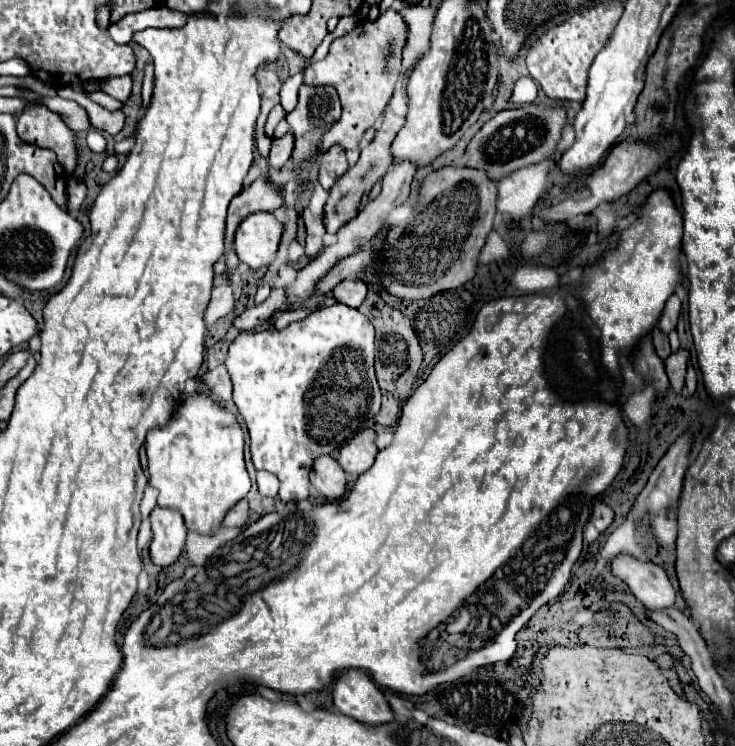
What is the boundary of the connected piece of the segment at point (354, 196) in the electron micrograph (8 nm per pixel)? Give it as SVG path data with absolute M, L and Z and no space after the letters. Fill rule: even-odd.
M387 111L383 115L383 123L381 123L379 131L375 133L373 141L361 151L359 161L341 179L337 179L337 183L331 187L331 193L329 193L329 199L327 199L327 205L325 205L325 227L327 227L327 233L337 233L339 227L343 227L345 223L349 223L351 219L357 217L357 213L361 209L361 203L365 205L367 193L371 191L371 187L387 173L387 167L391 163L389 145L395 139L395 135L399 133L399 129L403 127L403 123L405 123L403 117L397 117L397 115Z

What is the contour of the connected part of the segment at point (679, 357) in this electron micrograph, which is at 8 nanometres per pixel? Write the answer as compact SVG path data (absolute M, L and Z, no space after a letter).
M679 349L677 353L671 353L667 357L667 361L665 361L665 371L667 371L667 377L671 381L671 389L675 393L681 393L681 389L683 389L685 371L687 371L687 359L689 359L689 353Z

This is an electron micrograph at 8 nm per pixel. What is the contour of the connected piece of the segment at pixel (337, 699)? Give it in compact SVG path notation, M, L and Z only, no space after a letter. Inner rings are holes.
M347 669L335 679L333 703L339 713L367 727L377 727L395 719L385 695L361 669Z

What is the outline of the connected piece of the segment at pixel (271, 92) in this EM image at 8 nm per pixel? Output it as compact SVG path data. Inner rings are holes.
M259 69L255 77L257 77L257 83L259 83L259 91L261 91L261 113L259 115L261 115L261 143L263 143L263 139L265 139L263 127L265 127L269 111L273 109L273 105L279 103L281 81L279 81L277 73L271 71L271 69Z

